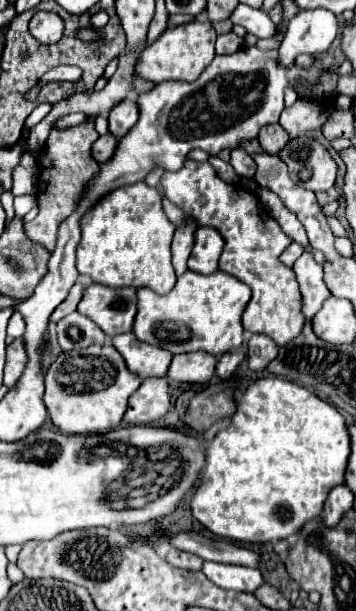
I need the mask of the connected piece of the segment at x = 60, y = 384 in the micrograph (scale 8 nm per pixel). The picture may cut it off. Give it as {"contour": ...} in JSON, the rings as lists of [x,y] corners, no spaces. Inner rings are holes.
{"contour":[[[91,345],[83,351],[61,353],[45,375],[45,405],[51,421],[63,433],[107,433],[119,427],[129,397],[139,389],[141,377],[131,373],[125,359],[111,345]]]}

